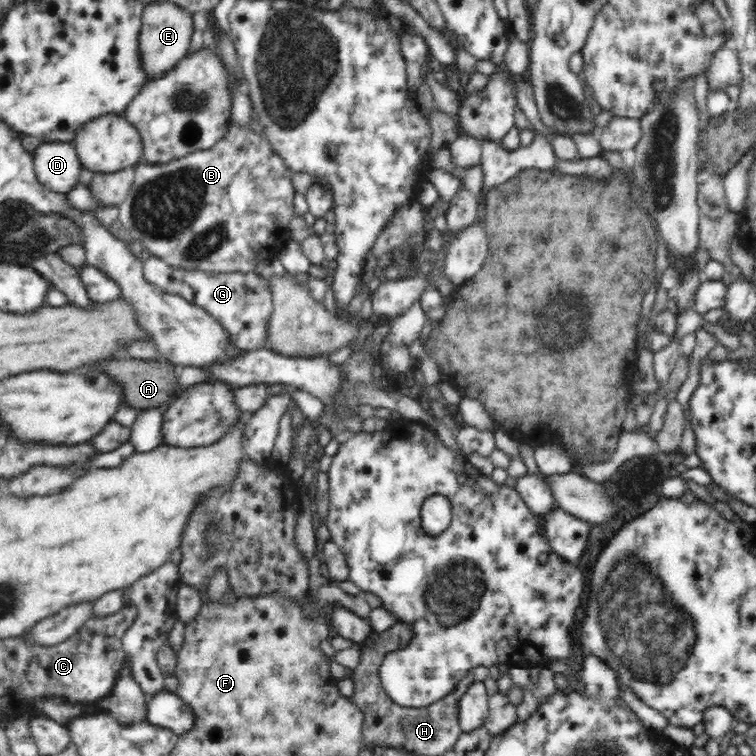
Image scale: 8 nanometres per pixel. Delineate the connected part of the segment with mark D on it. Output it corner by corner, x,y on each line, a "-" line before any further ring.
43,141
32,155
37,179
50,191
66,194
78,184
82,163
72,142

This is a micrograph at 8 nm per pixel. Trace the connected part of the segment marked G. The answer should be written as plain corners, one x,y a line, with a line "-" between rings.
151,255
143,262
145,279
160,290
180,295
206,311
222,330
226,330
227,344
244,354
248,351
269,348
269,320
273,314
273,293
269,281
252,272
204,272
170,266
161,257

